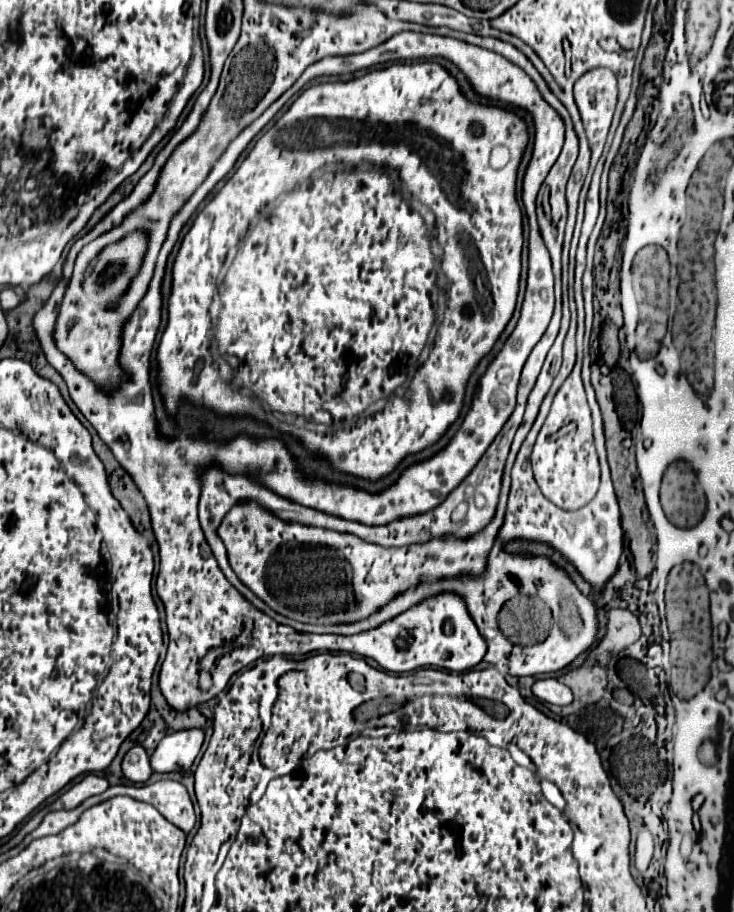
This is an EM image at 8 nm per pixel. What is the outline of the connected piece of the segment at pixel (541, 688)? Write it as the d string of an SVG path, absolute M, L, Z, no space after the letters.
M539 679L533 683L533 695L553 705L569 705L573 701L571 689L557 679Z

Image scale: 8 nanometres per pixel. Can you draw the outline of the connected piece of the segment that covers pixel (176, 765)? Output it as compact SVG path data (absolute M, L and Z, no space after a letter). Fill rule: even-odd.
M183 729L167 735L149 759L151 769L159 773L187 771L199 755L203 739L205 735L201 729Z

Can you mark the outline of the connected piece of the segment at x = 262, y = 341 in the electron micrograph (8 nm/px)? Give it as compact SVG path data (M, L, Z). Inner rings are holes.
M425 61L425 63L413 63L413 65L391 65L391 67L387 67L387 69L381 69L381 71L371 71L371 73L367 73L367 75L363 75L363 77L357 77L357 79L351 79L351 81L347 81L347 83L345 83L345 81L337 81L337 83L319 83L319 85L313 85L313 87L309 87L309 89L307 89L307 91L305 91L305 93L303 93L303 95L299 95L299 97L297 97L297 101L295 101L295 103L293 103L293 105L291 105L291 107L289 107L289 109L287 109L287 113L285 113L285 115L283 115L283 117L281 117L281 119L279 119L279 121L277 121L277 123L275 123L275 125L273 125L273 127L271 127L271 129L269 129L269 131L267 131L267 133L265 133L265 135L261 135L261 139L259 139L259 141L257 141L257 143L255 143L255 147L253 147L253 149L251 149L251 151L249 151L249 155L247 155L247 157L245 157L245 159L243 159L243 163L241 163L241 165L239 165L239 169L237 169L237 171L235 171L235 173L233 173L233 175L231 175L231 179L229 179L229 181L227 181L227 183L225 183L225 185L223 185L223 189L221 189L221 191L219 191L219 193L217 193L217 195L215 195L215 197L213 197L213 199L211 199L211 201L209 201L209 203L207 203L207 205L205 205L205 209L203 209L203 211L201 211L201 213L199 213L199 215L197 215L197 219L195 219L195 221L193 221L193 225L191 225L191 229L189 229L189 233L187 233L187 235L185 235L185 239L183 239L183 243L181 243L181 249L179 249L179 253L177 253L177 259L175 259L175 263L173 263L173 289L171 289L171 297L169 297L169 321L167 321L167 329L165 329L165 333L163 333L163 337L161 337L161 343L159 343L159 351L157 351L157 361L159 361L159 387L161 387L161 393L163 393L163 397L165 397L165 405L167 405L167 411L169 411L169 413L175 413L175 411L177 411L177 403L179 403L179 401L181 401L181 399L183 399L183 397L187 397L187 399L191 399L191 401L193 401L193 403L197 403L197 405L205 405L205 407L209 407L209 410L210 410L210 411L212 411L212 412L214 412L214 413L216 413L216 414L217 414L217 415L219 415L219 416L221 416L221 417L225 417L225 416L237 416L237 417L243 417L243 416L253 416L253 417L255 417L255 418L257 418L257 419L258 419L258 420L259 420L259 421L261 421L261 422L265 422L265 423L267 423L267 424L269 424L269 425L271 425L271 426L272 426L272 427L273 427L273 428L274 428L274 429L275 429L275 430L276 430L276 431L278 431L278 432L279 432L279 433L280 433L280 434L291 434L291 435L293 435L293 436L294 436L294 437L296 437L296 438L297 438L297 439L298 439L298 440L300 440L300 441L303 441L303 443L305 443L305 447L309 447L309 451L313 451L313 453L321 453L321 455L325 455L325 457L327 457L327 459L329 459L329 461L331 461L331 463L333 463L333 467L335 467L335 469L337 469L337 471L343 471L343 473L351 473L351 475L357 475L357 477L365 477L365 479L371 479L371 481L375 481L375 479L379 479L379 477L385 477L385 475L387 475L387 473L391 473L391 471L393 471L393 467L395 467L395 465L397 465L397 463L399 463L399 461L401 461L401 459L403 459L403 457L405 457L405 455L409 455L409 453L417 453L417 451L421 451L421 449L425 449L425 447L429 447L429 445L433 445L433 443L435 443L435 441L437 441L437 439L439 439L439 437L441 437L441 435L443 435L443 433L445 433L445 431L447 431L447 427L449 427L449 425L451 425L451 423L453 423L453 421L455 421L455 419L457 419L457 417L459 417L459 411L461 411L461 403L463 403L463 393L465 393L465 383L467 383L467 379L469 379L469 375L471 375L471 371L473 371L473 367L475 367L475 365L477 365L477 363L479 363L479 361L481 361L481 357L483 357L483 355L487 355L487 353L489 353L489 351L491 351L491 347L493 347L493 343L495 343L495 341L497 341L497 337L499 337L499 335L501 335L501 331L503 331L503 329L505 329L505 325L507 325L507 321L509 321L509 319L511 319L511 315L513 315L513 309L515 309L515 301L517 301L517 289L519 289L519 273L521 273L521 247L523 247L523 229L521 229L521 209L519 209L519 203L517 203L517 199L515 199L515 177L517 177L517 165L519 165L519 161L521 161L521 153L523 153L523 149L525 149L525 145L527 145L527 131L525 131L525 123L523 123L523 121L521 121L521 119L519 119L519 117L517 117L517 115L515 115L515 113L511 113L511 111L505 111L505 109L499 109L499 107L493 107L493 105L481 105L481 103L471 103L471 101L467 101L467 99L465 99L465 97L463 97L463 95L461 95L461 93L459 93L459 85L457 85L457 81L455 81L455 79L453 79L453 77L451 77L451 75L449 75L449 73L447 73L447 71L445 71L445 69L443 69L443 67L441 67L441 65L437 65L437 63L429 63L429 61ZM497 145L505 145L505 147L507 147L507 149L509 149L509 151L511 151L511 161L509 161L509 163L507 163L507 165L505 165L505 167L503 167L503 169L493 169L493 167L491 167L491 165L489 165L489 155L491 155L491 149L493 149L493 147L497 147ZM363 161L369 161L369 163L371 163L371 164L372 164L372 165L373 165L373 167L372 167L372 168L371 168L371 169L369 169L369 170L362 170L362 169L359 169L359 168L357 168L357 166L358 166L358 165L357 165L357 163L363 163ZM399 179L403 179L403 187L407 187L407 191L411 191L411 195L409 195L409 197L413 197L413 199L417 199L417 201L419 201L419 203L423 203L423 205L425 205L425 207L429 207L429 209L431 209L431 213L433 213L433 215L435 215L435 227L433 227L433 235L435 235L435 239L437 239L437 243L439 243L439 245L441 245L441 247L443 247L443 259L441 259L441 271L443 271L443 275L445 275L445 277L447 277L447 279L449 279L449 287L447 287L447 285L445 285L445 317L443 317L443 321L441 321L441 323L439 323L439 327L437 327L437 343L433 343L433 345L431 345L431 351L429 351L429 357L427 357L427 361L425 361L425 363L423 363L423 367L421 367L421 369L419 369L419 371L417 371L417 375L415 375L415 379L411 379L411 383L407 383L407 389L405 389L405 391L403 391L403 395L393 395L393 399L391 399L391 401L389 401L389 403L387 403L387 405L385 405L385 409L383 409L383 411L379 411L379 413L373 413L373 415L367 415L367 417L362 417L362 416L363 416L363 415L364 415L364 414L365 414L365 413L366 413L366 412L367 412L367 410L368 410L368 408L369 408L369 405L371 405L371 403L373 403L373 401L375 401L375 399L379 399L379 397L385 397L385 395L389 395L389 393L393 393L393 391L395 391L395 389L397 389L397 387L399 387L399 385L403 385L403 383L405 383L405 379L407 379L407 375L405 375L405 373L407 373L407 369L409 369L409 365L411 365L411 363L415 363L415 361L417 361L417 357L419 357L419 353L421 353L421 349L423 349L423 345L425 345L425 341L427 341L427 339L429 339L429 329L431 329L431 323L433 323L433 322L434 322L434 320L435 320L435 295L437 295L437 287L435 287L435 279L437 279L437 275L435 275L435 261L433 261L433 255L431 255L431 253L429 253L429 241L427 241L427 237L425 237L425 225L423 225L423 219L421 219L421 217L419 217L419 215L417 215L417 213L413 213L413 211L411 211L411 209L409 209L409 205L407 205L407 201L405 201L405 197L399 197L399 195L397 195L397 193L395 193L395 191L394 191L394 187L395 187L395 186L394 186L394 184L395 184L395 182L396 182L396 181L397 181L397 180L398 180L398 181L400 181L400 180L399 180ZM281 193L283 193L283 197L281 197L281 203L279 203L279 205L277 205L277 207L275 207L275 211L273 211L273 213L271 213L271 215L270 215L270 213L268 213L268 214L267 214L267 215L261 215L261 213L259 213L259 211L261 211L261 209L263 209L263 207L265 207L265 205L267 205L267 203L271 203L271 199L277 199L277 197L279 197L279 195L281 195ZM229 247L230 247L230 249L233 249L233 250L235 250L235 251L236 251L236 252L237 252L237 257L235 257L235 261L233 261L233 265L231 265L231 267L229 267L229 273L226 273L226 276L225 276L225 279L223 279L223 281L222 281L222 282L219 282L219 281L218 281L218 283L217 283L217 273L219 273L219 269L221 269L221 265L223 265L223 261L225 261L225 257L227 257L227 251L230 251L230 249L229 249ZM215 283L217 283L217 285L218 285L218 295L219 295L219 297L221 297L221 305L223 305L223 309L221 309L221 313L219 313L219 317L217 317L217 325L215 325L215 335L213 335L213 339L215 339L215 343L217 343L217 345L219 345L219 355L223 355L223 357L225 357L225 359L227 359L227 361L229 361L229 363L231 363L231 365L233 365L233 369L235 369L235 383L237 383L237 385L245 385L245 387L249 387L249 389L251 389L251 391L253 391L253 395L257 395L257 398L256 398L256 397L254 397L254 396L253 396L253 395L251 395L251 394L250 394L250 395L243 395L243 391L235 391L235 387L231 387L231 381L227 381L227 379L223 379L223 377L221 377L221 375L219 375L219 365L217 365L217 357L215 357L215 359L211 359L211 355L213 355L213 353L211 353L211 315L209 315L209 305L211 305L211 301L213 301L213 295L215 295ZM203 367L209 367L209 385L207 385L207 381L205 381L205 385L201 385L201 383L199 383L199 375L201 375L201 369L203 369ZM258 399L261 399L261 401L265 401L265 403L269 403L269 407L271 407L271 409L273 409L273 411L279 411L279 413L295 413L295 415L303 415L303 417L305 417L305 419L313 419L313 421L317 421L317 423L323 423L323 425L325 425L325 426L326 426L326 427L327 427L327 428L329 428L329 429L327 429L327 432L326 432L326 433L317 433L317 432L315 432L315 431L311 431L311 432L310 432L310 430L308 430L308 429L307 429L307 428L306 428L306 427L303 427L303 426L302 426L302 427L298 427L298 426L297 426L297 425L296 425L296 418L295 418L295 417L294 417L294 416L293 416L293 415L282 415L282 414L279 414L279 413L275 413L275 412L272 412L272 411L265 411L265 409L267 409L267 408L266 408L266 407L265 407L265 405L264 405L264 404L262 404L262 403L261 403L261 402L260 402L260 401L259 401L259 400L258 400Z

